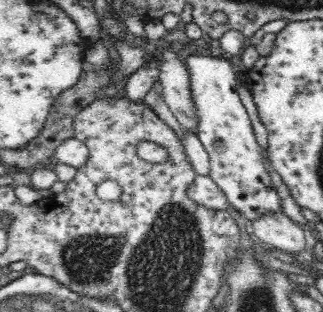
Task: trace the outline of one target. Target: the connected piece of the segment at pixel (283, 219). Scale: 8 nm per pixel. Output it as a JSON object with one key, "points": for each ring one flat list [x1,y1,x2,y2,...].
{"points":[[267,210,252,221,253,234,263,242,284,252,301,252,305,248,304,227,284,213]]}

